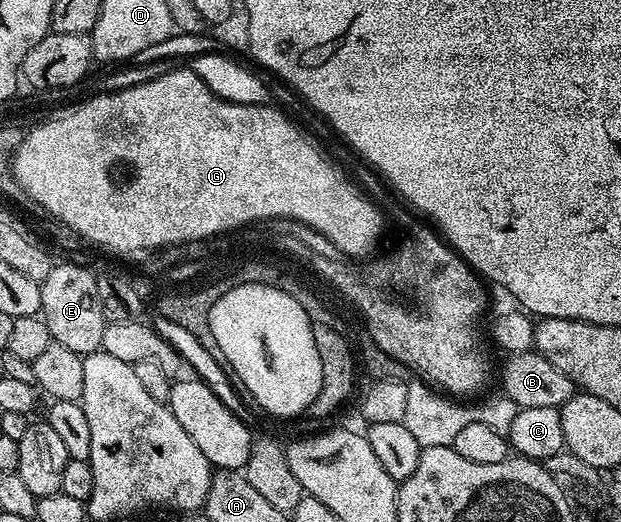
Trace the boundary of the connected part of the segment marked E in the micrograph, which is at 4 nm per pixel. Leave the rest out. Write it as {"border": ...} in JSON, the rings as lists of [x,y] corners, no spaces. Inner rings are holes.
{"border":[[[56,262],[49,277],[39,284],[41,289],[41,314],[49,325],[52,340],[78,355],[92,355],[103,346],[107,319],[101,313],[101,300],[97,298],[97,280],[90,266],[79,263]]]}

